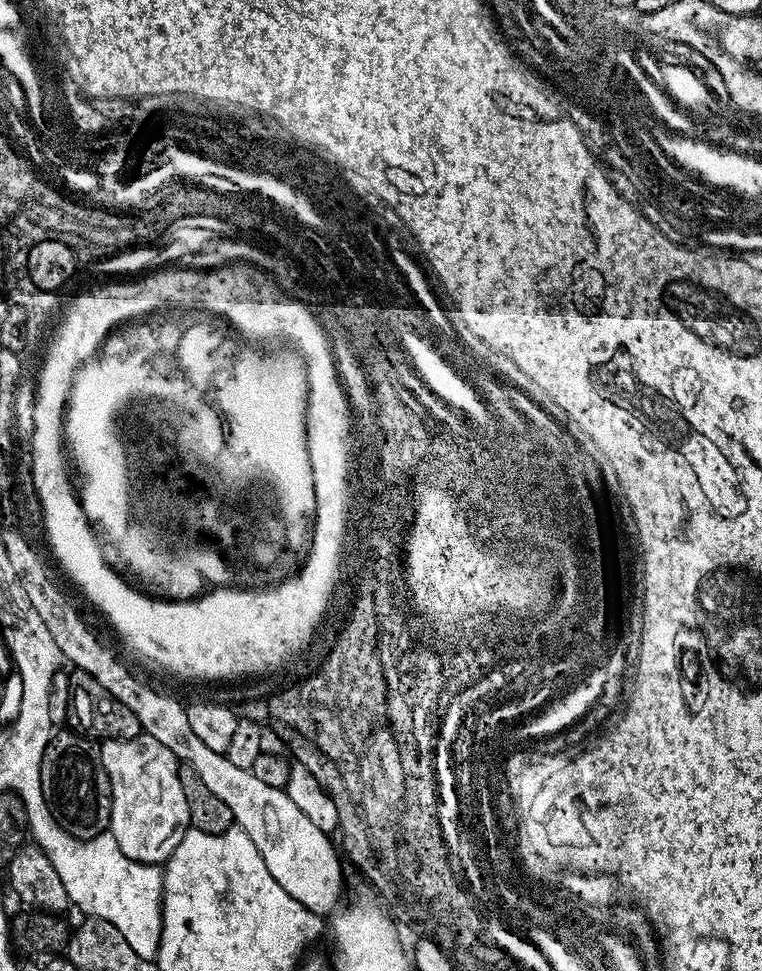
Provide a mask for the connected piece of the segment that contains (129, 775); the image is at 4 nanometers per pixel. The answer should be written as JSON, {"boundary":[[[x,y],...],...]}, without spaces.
{"boundary":[[[147,734],[129,740],[106,740],[99,749],[112,791],[110,831],[118,846],[128,859],[163,865],[189,827],[190,806],[186,806],[186,793],[182,791],[181,761],[158,738]]]}

